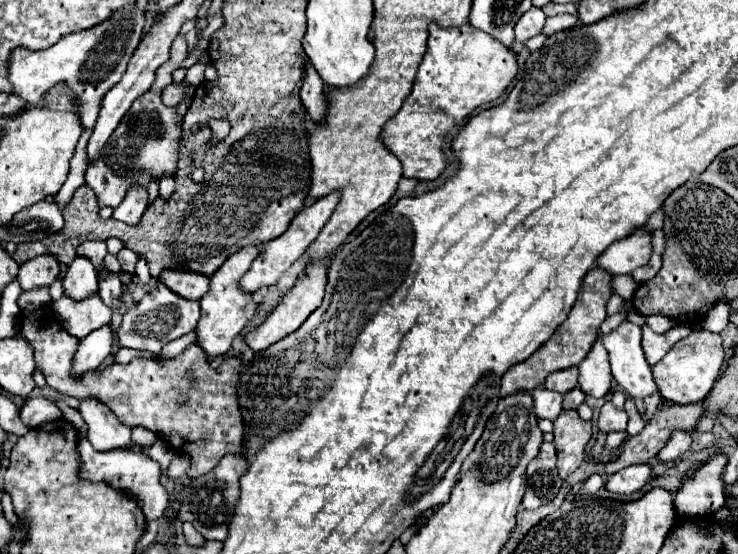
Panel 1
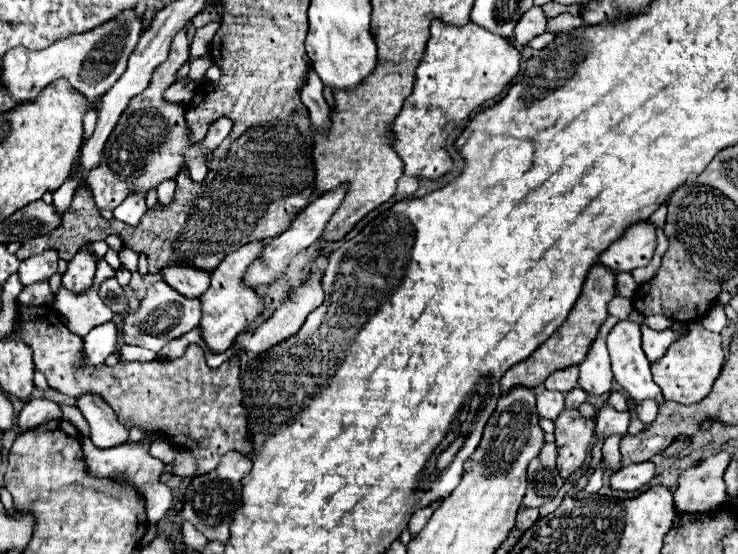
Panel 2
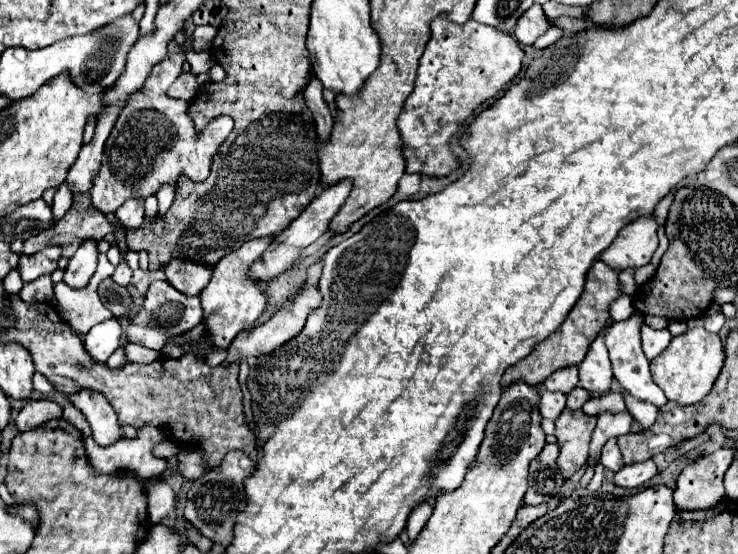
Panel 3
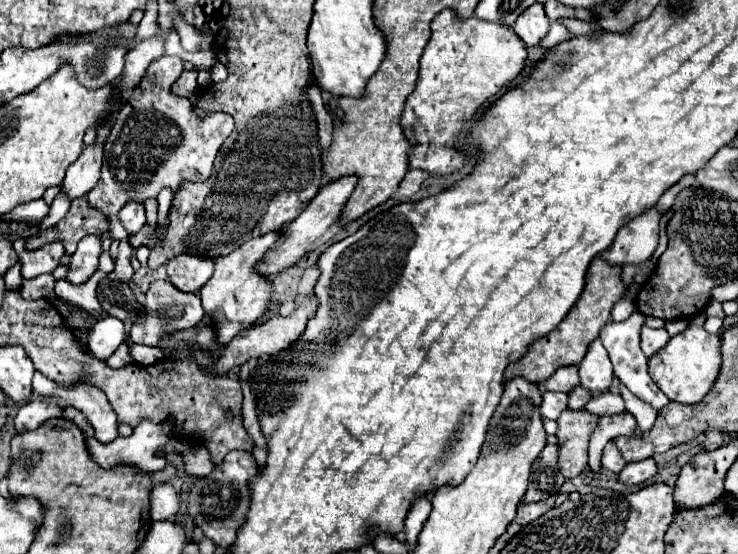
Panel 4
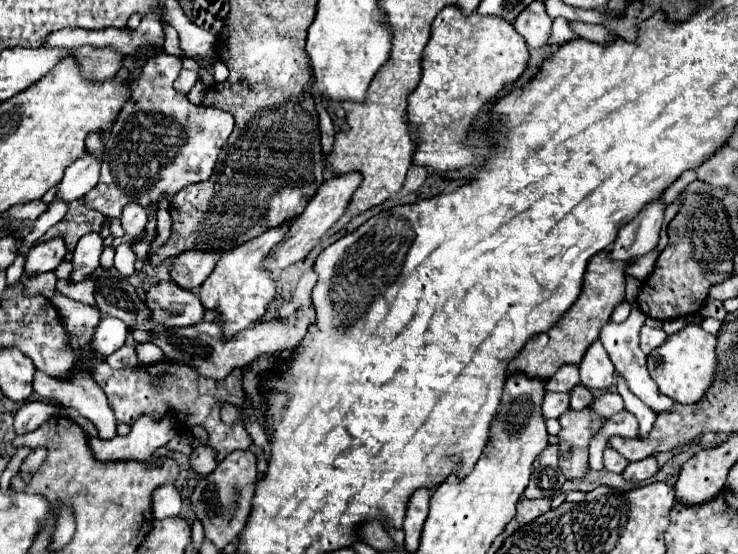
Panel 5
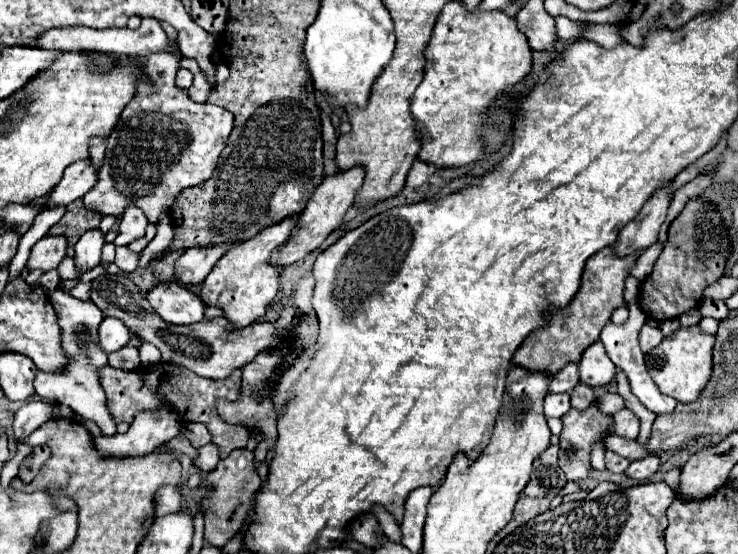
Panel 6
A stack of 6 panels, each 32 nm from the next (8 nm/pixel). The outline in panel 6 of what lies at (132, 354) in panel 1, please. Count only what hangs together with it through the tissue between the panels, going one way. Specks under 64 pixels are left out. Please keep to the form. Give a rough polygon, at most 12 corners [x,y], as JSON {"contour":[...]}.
{"contour":[[140,344],[140,360],[160,362],[160,352],[148,344]]}

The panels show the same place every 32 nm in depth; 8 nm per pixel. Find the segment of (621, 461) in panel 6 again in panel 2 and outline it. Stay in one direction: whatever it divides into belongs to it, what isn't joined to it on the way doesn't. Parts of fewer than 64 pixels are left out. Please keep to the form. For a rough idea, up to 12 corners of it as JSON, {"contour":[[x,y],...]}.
{"contour":[[610,436],[602,446],[606,468],[620,468],[618,442],[622,436]]}

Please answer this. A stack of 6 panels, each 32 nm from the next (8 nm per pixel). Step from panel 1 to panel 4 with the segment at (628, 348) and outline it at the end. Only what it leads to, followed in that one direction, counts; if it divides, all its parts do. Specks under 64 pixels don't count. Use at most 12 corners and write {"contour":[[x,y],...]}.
{"contour":[[637,308],[624,322],[608,322],[600,340],[614,374],[654,410],[668,396],[648,374],[640,350],[644,314]]}

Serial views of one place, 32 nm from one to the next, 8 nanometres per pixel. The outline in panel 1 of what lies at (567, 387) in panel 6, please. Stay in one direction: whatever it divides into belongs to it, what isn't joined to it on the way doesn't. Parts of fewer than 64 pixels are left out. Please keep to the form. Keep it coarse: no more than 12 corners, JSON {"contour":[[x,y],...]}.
{"contour":[[578,368],[552,372],[546,388],[560,394],[578,384]]}

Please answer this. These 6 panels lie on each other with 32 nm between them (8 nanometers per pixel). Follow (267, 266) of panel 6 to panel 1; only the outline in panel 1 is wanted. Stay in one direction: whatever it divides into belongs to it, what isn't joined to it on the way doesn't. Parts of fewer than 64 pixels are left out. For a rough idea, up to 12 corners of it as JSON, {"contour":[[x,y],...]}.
{"contour":[[258,246],[230,254],[200,298],[198,346],[228,352],[260,304],[238,284]]}

